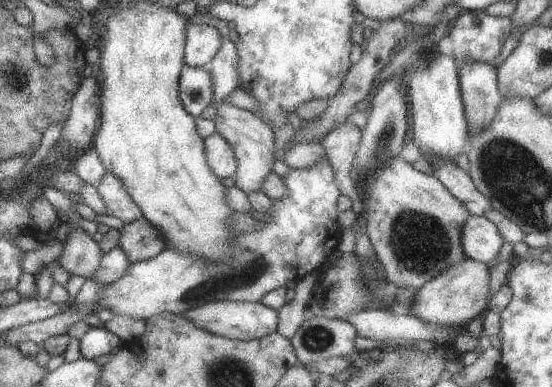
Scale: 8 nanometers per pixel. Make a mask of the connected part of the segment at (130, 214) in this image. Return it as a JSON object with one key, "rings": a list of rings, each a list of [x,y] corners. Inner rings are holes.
{"rings":[[[105,171],[100,183],[95,188],[101,197],[102,205],[106,208],[107,215],[118,217],[123,224],[143,217],[140,209],[130,199],[124,186],[115,175]]]}

